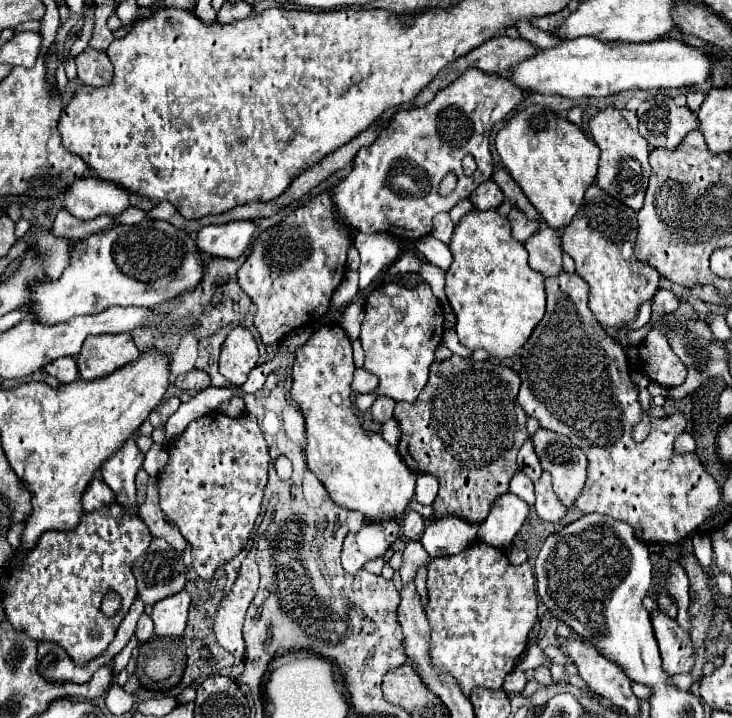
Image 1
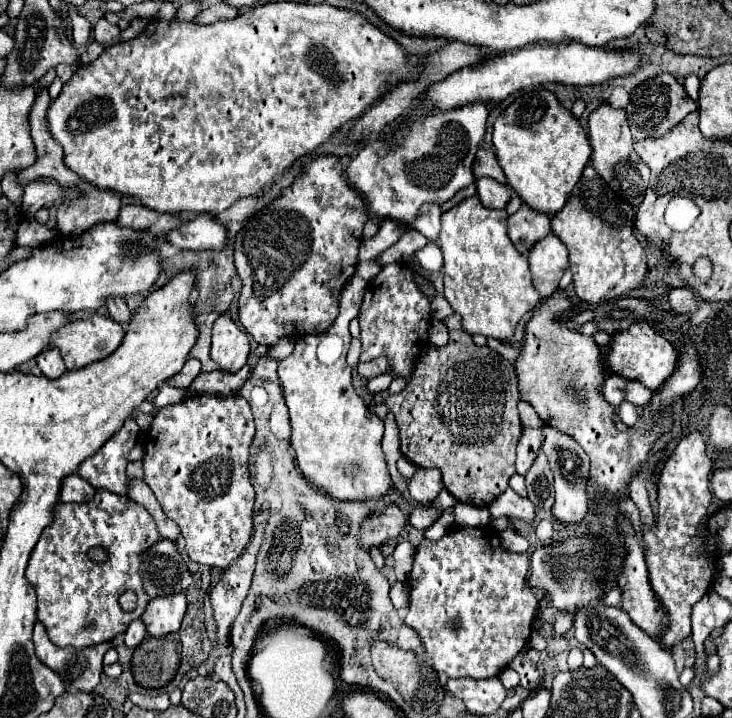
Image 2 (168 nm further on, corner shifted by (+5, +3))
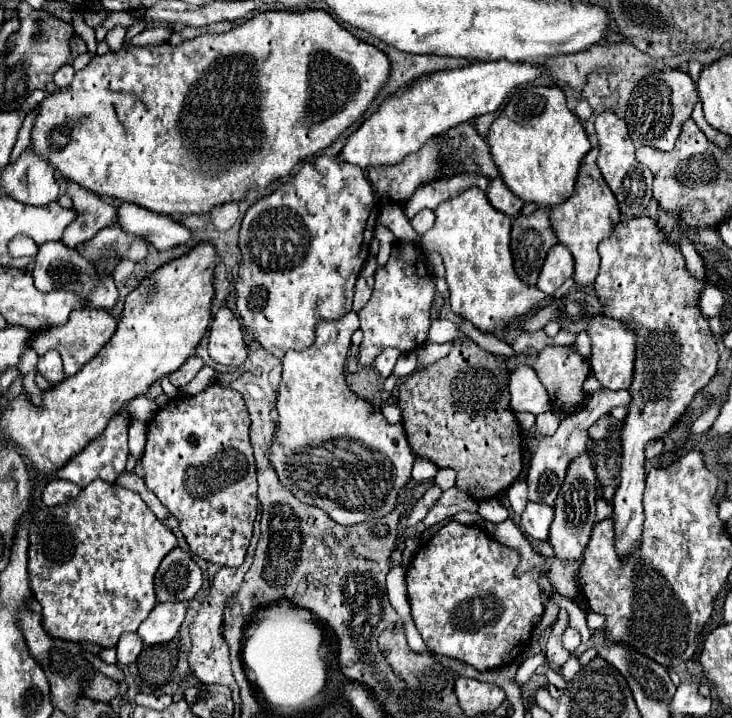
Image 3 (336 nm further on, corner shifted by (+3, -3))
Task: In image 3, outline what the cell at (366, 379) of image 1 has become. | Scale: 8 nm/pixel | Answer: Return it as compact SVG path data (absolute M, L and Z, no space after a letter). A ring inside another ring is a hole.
M389 348L389 350L381 352L381 354L375 358L375 362L373 362L375 370L377 370L383 378L387 378L387 376L391 374L391 370L393 370L393 366L395 366L395 362L397 362L399 354L401 354L401 352L399 352L399 350L395 350L395 348Z

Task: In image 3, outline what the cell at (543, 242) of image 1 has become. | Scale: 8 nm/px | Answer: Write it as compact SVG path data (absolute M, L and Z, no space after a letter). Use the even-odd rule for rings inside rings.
M557 244L549 250L549 256L545 258L545 264L541 268L537 288L549 296L555 294L555 290L573 276L573 256L567 246Z

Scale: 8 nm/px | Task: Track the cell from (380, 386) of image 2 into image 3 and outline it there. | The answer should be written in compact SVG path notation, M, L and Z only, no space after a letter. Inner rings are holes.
M415 352L403 354L403 356L397 360L391 376L395 376L395 378L405 378L405 376L409 376L409 374L415 370L415 366L417 366L417 354L415 354Z

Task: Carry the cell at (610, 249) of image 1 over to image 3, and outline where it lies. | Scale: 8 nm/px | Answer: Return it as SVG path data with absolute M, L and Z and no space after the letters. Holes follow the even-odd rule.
M597 146L583 158L579 168L579 178L575 192L569 200L565 200L561 206L555 206L549 210L549 218L555 230L555 236L563 246L567 246L575 258L575 274L573 280L579 288L587 288L595 284L597 272L599 272L599 254L597 246L601 240L609 238L613 234L613 228L621 222L619 204L611 192L611 188L605 184L597 164Z

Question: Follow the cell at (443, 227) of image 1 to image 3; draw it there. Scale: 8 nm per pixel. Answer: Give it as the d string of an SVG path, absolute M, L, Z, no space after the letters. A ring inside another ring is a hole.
M421 210L415 218L411 218L411 226L415 228L417 234L425 234L429 228L433 228L435 224L435 212L433 210Z

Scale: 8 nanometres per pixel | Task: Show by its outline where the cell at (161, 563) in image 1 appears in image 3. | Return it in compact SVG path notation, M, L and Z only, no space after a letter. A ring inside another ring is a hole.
M173 548L155 572L157 602L187 602L201 584L201 568L181 548Z

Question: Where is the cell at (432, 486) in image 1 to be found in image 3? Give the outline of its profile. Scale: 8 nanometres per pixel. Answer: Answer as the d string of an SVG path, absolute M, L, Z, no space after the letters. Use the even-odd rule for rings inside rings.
M451 468L439 470L433 482L435 482L435 486L439 486L443 492L449 490L449 488L453 488L453 486L455 486L455 470L451 470Z

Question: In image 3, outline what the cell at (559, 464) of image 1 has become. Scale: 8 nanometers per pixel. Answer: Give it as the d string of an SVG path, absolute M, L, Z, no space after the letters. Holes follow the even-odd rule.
M581 452L581 456L575 456L569 462L565 482L559 490L559 496L555 500L555 518L549 528L549 544L553 546L555 554L565 560L575 560L583 554L583 548L589 542L593 522L595 522L595 466L591 462L591 456L587 452Z

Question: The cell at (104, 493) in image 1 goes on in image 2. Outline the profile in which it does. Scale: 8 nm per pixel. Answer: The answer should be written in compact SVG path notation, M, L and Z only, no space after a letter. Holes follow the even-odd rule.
M69 474L63 478L61 490L59 490L59 500L61 502L83 502L95 494L95 488L89 482L83 482L77 474Z

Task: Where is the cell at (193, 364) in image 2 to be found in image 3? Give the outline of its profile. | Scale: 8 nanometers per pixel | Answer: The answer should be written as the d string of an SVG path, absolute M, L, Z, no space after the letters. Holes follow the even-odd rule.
M191 356L177 372L169 374L169 380L171 380L171 384L175 388L183 388L183 386L187 386L199 374L201 368L203 368L203 360L197 358L197 356Z

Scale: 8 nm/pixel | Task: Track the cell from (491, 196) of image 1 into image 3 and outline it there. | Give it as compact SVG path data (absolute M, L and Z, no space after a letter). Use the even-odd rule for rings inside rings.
M493 178L489 182L487 198L493 208L497 208L499 212L503 212L507 216L517 216L523 208L523 202L505 186L505 182L501 178Z

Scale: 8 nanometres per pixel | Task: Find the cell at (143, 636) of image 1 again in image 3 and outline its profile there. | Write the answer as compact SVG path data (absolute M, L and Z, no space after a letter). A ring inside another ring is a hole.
M125 634L125 636L119 638L119 642L117 642L115 648L117 648L117 660L119 660L119 664L127 666L127 664L135 662L137 656L141 654L143 642L139 640L137 634Z

